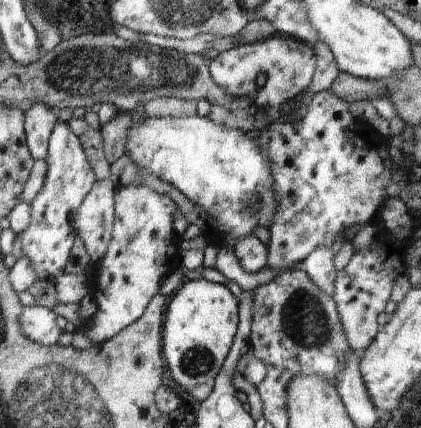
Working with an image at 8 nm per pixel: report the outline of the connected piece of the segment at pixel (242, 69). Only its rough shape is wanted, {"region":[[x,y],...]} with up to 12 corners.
{"region":[[279,33],[223,49],[210,78],[271,122],[309,89],[312,46]]}

